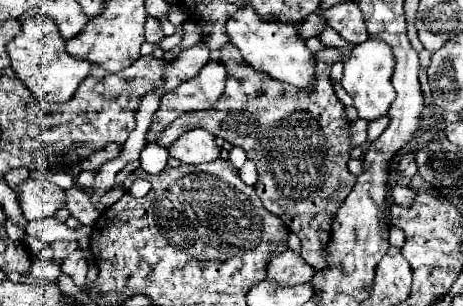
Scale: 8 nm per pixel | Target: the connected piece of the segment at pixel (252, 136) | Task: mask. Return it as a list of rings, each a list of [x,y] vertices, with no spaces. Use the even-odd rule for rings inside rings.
[[[227,63],[227,79],[225,79],[225,91],[221,99],[213,105],[213,109],[205,111],[207,119],[217,121],[213,125],[215,137],[221,137],[237,147],[243,147],[247,151],[247,157],[257,163],[259,183],[255,185],[263,205],[277,217],[283,219],[289,231],[293,231],[301,239],[301,255],[307,263],[313,263],[319,271],[327,267],[327,259],[323,257],[323,249],[331,241],[331,225],[333,219],[343,205],[345,197],[353,191],[357,177],[347,169],[347,163],[351,159],[353,143],[349,139],[349,119],[343,115],[345,105],[337,99],[333,91],[333,83],[329,75],[319,77],[319,85],[313,91],[301,89],[299,93],[287,93],[287,85],[281,81],[271,79],[269,75],[257,75],[251,67],[245,67],[245,63]]]

